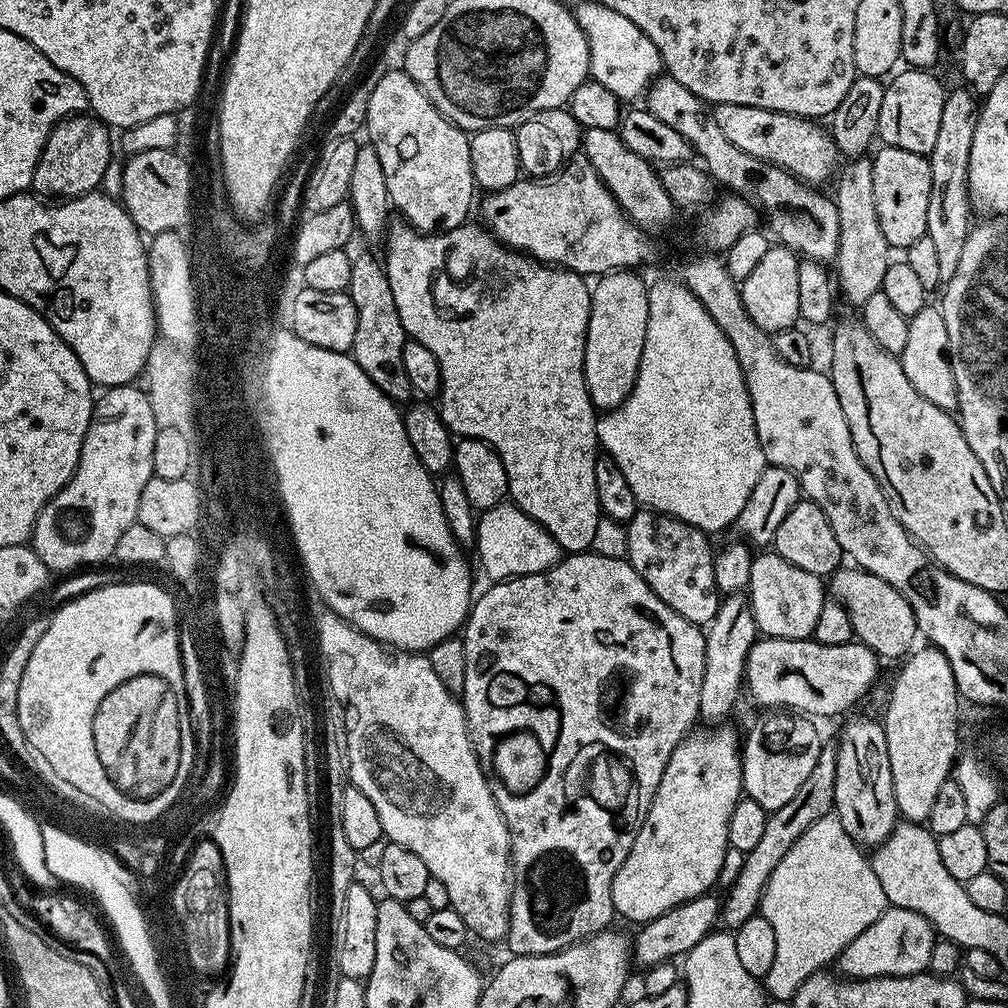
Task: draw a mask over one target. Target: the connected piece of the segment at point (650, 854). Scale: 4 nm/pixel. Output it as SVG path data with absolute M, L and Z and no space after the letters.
M716 726L711 730L704 730L708 732L693 730L676 747L674 754L670 754L670 762L666 762L666 774L662 774L662 782L658 782L658 790L654 794L650 810L646 814L646 818L634 838L634 846L630 846L630 854L626 854L626 862L622 862L618 874L614 874L614 882L612 883L612 906L617 917L625 916L626 919L633 920L636 926L643 926L648 921L658 918L666 910L673 908L675 904L685 904L688 900L693 900L699 896L711 893L715 889L712 887L717 887L720 871L722 870L722 858L726 858L726 850L728 849L730 814L734 812L734 806L742 799L744 790L742 762L740 761L742 755L742 736L741 733L738 734L734 729L728 727Z

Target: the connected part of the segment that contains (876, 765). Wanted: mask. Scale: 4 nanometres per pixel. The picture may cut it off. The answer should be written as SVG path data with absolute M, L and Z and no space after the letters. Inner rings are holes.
M852 720L840 732L837 748L837 777L834 778L834 815L842 822L842 830L854 843L872 850L884 843L898 823L894 782L890 778L890 754L886 750L883 723L876 720Z

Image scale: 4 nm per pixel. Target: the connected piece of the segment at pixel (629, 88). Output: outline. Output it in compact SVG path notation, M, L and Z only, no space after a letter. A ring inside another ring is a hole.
M603 2L580 4L574 8L574 15L578 26L586 34L591 79L606 86L606 90L610 90L610 94L614 94L621 102L639 101L647 93L649 85L662 72L660 51L654 46L654 42L650 42L650 38L646 38L646 34L642 34L642 30L638 30L638 26L634 26L634 22L630 22L630 18L622 18L622 14L618 14L618 10L610 10Z

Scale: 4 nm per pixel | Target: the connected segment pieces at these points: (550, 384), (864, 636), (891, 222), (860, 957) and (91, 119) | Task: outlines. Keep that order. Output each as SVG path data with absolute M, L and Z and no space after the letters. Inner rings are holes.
M465 222L459 228L435 234L421 234L411 224L399 223L389 223L386 228L388 249L382 257L384 273L388 275L390 290L394 294L394 306L398 306L398 318L402 322L405 333L411 339L422 342L422 346L426 346L426 350L430 350L430 354L438 358L438 366L442 374L438 411L442 422L448 427L449 432L457 437L486 442L500 455L502 464L506 466L508 496L511 503L544 527L556 539L561 550L568 554L589 551L602 519L598 502L598 486L594 482L594 466L598 455L598 412L592 407L584 377L584 343L590 322L592 301L589 281L569 268L541 264L531 256L512 251L511 248L500 243L487 227L479 223L476 225L472 224L473 222Z
M841 566L830 577L830 596L833 601L843 604L850 614L853 637L874 650L877 656L885 661L899 661L913 651L915 640L918 640L914 610L910 610L910 602L906 602L904 595L894 590L890 582L882 582L882 578L862 568Z
M881 147L877 156L871 157L874 174L874 206L878 206L878 226L886 234L889 249L906 250L918 238L928 235L926 214L930 210L930 160L910 150Z
M889 906L884 913L874 922L874 926L866 926L850 946L846 946L838 957L838 965L845 977L853 980L869 980L879 976L913 976L919 972L929 971L931 962L931 952L938 941L936 931L932 929L932 924L922 914L914 914L914 910L905 908L894 908Z
M74 114L65 120L60 120L59 123L53 125L53 130L48 135L36 163L31 191L41 198L71 198L97 191L103 182L106 166L112 163L113 159L114 142L113 139L111 142L110 135L112 134L108 126L90 114Z

